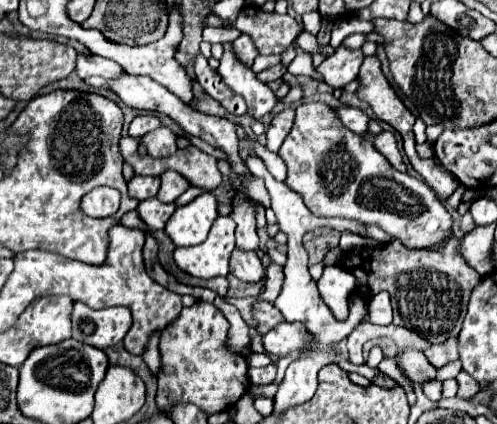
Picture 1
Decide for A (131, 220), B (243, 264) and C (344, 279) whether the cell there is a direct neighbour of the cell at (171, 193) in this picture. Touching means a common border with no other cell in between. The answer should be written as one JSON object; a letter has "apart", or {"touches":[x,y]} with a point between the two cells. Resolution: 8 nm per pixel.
{"A":"apart","B":"apart","C":"apart"}

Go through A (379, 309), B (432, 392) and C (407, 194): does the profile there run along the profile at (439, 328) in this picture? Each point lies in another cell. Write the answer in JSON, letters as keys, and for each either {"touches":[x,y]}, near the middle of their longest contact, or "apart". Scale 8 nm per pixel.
{"A":{"touches":[390,302]},"B":"apart","C":{"touches":[421,248]}}

